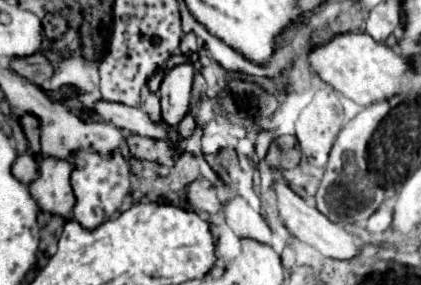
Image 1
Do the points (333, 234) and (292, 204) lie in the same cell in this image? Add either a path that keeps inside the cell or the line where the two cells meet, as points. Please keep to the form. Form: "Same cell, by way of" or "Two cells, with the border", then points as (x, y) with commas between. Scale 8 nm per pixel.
Same cell, by way of (310, 224)

